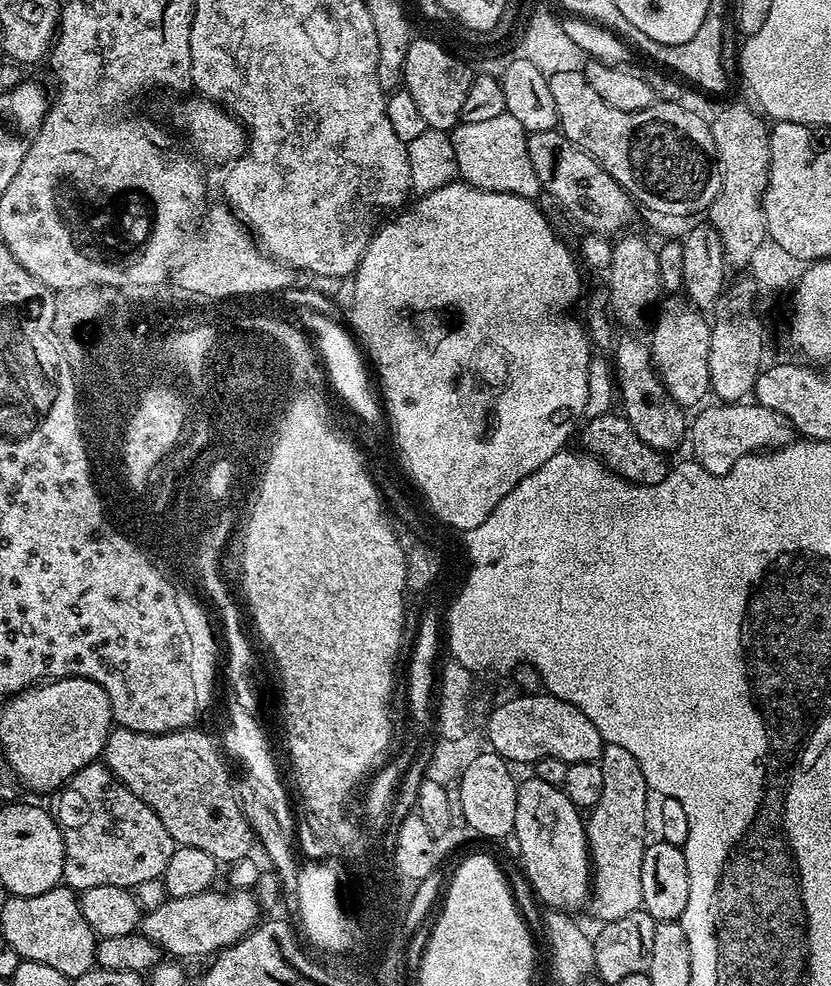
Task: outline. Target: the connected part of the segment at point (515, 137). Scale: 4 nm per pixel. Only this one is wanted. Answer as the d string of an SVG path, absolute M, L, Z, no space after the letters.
M508 112L490 118L489 121L457 124L450 138L456 154L459 177L478 189L537 199L542 189L533 162L530 161L528 137L518 118Z

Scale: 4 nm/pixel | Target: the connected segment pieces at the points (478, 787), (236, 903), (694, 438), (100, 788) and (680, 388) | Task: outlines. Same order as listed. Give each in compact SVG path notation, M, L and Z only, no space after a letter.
M485 750L469 759L464 765L461 778L463 823L473 828L480 836L513 835L514 806L516 805L517 777L512 777L509 761L496 752Z
M248 890L216 891L204 891L190 897L167 898L157 909L143 913L142 934L172 956L208 958L232 944L237 944L257 927L262 916L259 904Z
M748 400L737 402L714 402L699 409L692 418L688 431L688 444L692 446L695 463L715 476L726 474L740 457L765 450L787 447L796 438L791 421L774 409Z
M103 762L88 764L82 770L78 770L78 774L74 774L68 783L59 789L60 801L54 807L54 815L56 823L60 826L60 833L64 839L64 878L63 883L73 890L83 890L90 886L122 886L129 890L134 890L138 886L138 882L146 882L150 878L158 879L163 877L167 863L170 862L171 855L174 854L177 842L174 838L170 838L170 830L166 830L166 826L162 826L162 818L158 818L158 814L154 814L154 810L150 810L150 806L146 806L146 802L142 802L142 798L138 798L138 794L134 794L119 780L113 777L112 772Z
M684 298L679 299L666 301L656 316L656 325L652 328L650 339L652 366L668 397L681 408L692 410L705 403L704 395L709 395L712 386L710 320L695 304Z

